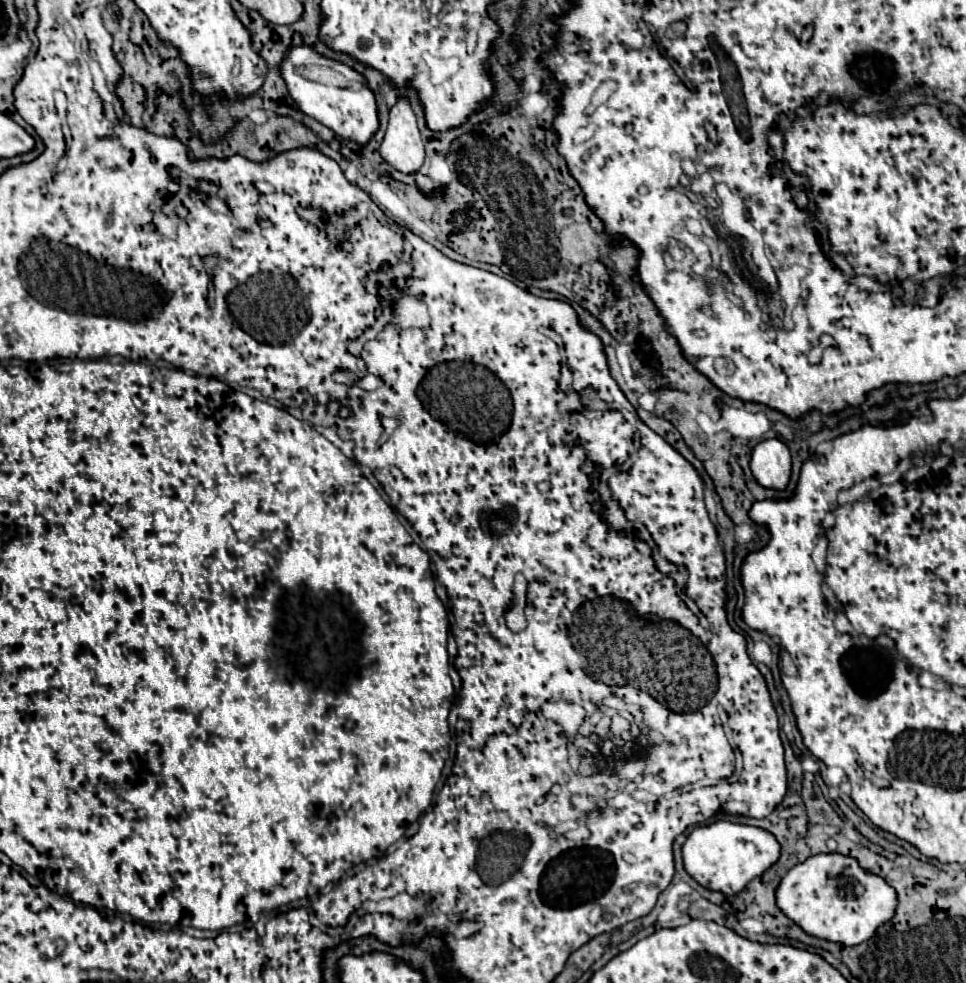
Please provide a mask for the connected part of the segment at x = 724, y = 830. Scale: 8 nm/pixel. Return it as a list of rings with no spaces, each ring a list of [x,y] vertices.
[[[716,821],[712,825],[696,827],[682,845],[682,859],[686,873],[698,885],[724,893],[728,897],[740,893],[750,879],[762,875],[770,865],[778,861],[778,857],[780,857],[780,845],[772,833],[730,821]]]

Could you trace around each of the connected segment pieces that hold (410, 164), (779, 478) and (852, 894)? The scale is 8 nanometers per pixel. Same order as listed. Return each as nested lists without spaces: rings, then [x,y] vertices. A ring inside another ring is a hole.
[[[398,99],[390,109],[390,121],[380,145],[380,155],[390,167],[406,175],[414,175],[424,163],[424,143],[406,99]]]
[[[774,437],[760,441],[752,449],[752,459],[754,467],[750,469],[762,487],[782,491],[788,485],[792,461],[790,461],[790,449],[782,439]]]
[[[820,853],[794,865],[782,877],[776,887],[776,905],[808,935],[852,947],[868,941],[882,923],[892,919],[896,893],[882,877],[868,875],[860,869],[856,859],[836,853]]]

